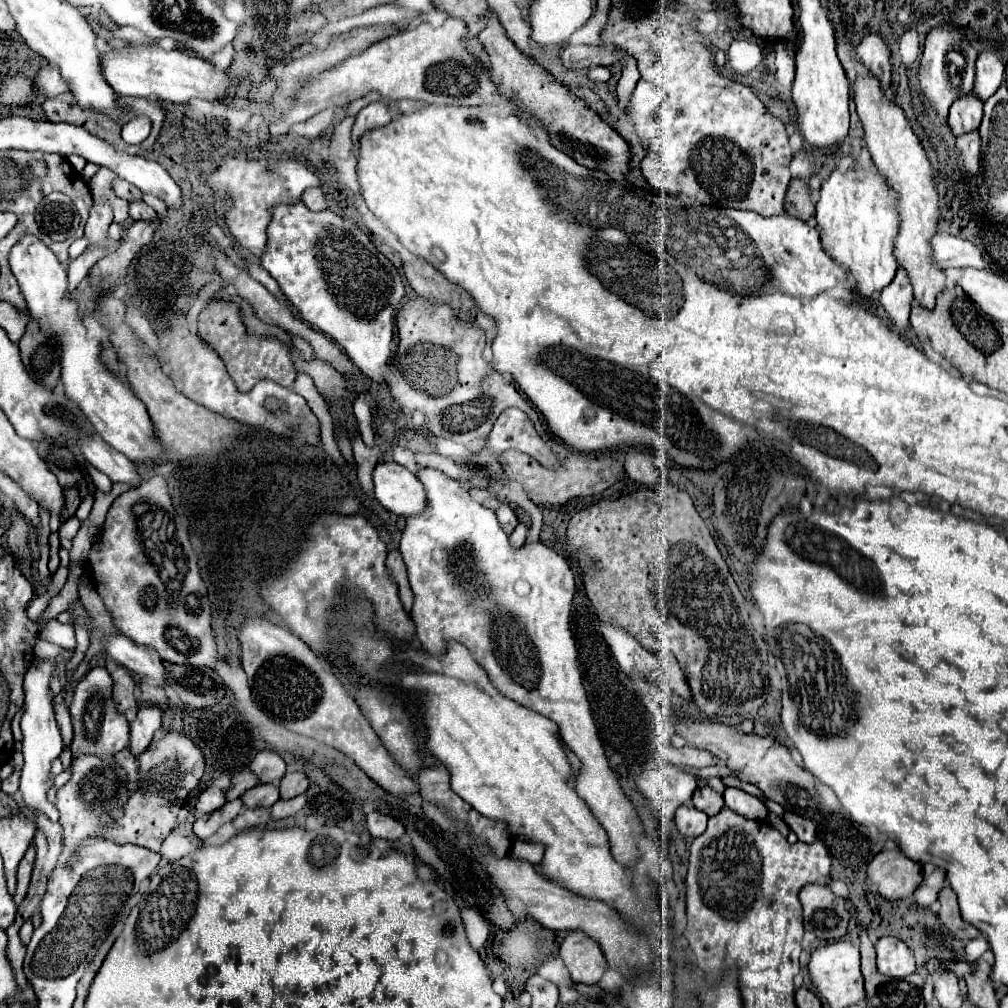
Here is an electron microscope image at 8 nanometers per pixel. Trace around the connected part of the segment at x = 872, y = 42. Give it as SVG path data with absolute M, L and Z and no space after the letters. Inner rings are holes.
M870 33L862 39L862 43L856 47L856 59L880 81L880 89L888 91L892 77L890 49L878 33Z

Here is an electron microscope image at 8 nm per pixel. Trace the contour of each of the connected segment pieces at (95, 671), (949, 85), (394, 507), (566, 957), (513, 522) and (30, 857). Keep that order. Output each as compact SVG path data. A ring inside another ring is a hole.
M104 667L88 669L88 673L74 685L72 693L74 693L70 703L74 727L74 741L70 745L72 759L80 755L96 755L100 759L112 759L118 751L126 749L130 743L130 729L126 717L114 709L110 673Z
M942 23L940 27L930 31L924 53L922 53L922 61L920 61L918 81L920 81L926 103L934 109L940 121L948 119L948 109L958 97L964 97L972 91L976 57L978 57L978 51L970 45L968 39L964 39L958 31L954 31L952 25Z
M384 457L374 467L374 485L376 501L396 515L410 517L426 505L426 493L418 477L392 461L392 457Z
M570 931L560 945L560 957L576 983L598 983L608 963L602 949L586 933Z
M484 499L482 505L488 507L488 509L492 509L498 515L498 523L504 529L504 533L510 535L514 531L514 527L518 525L518 519L516 519L516 515L510 511L510 507L506 503L500 503L496 499Z
M30 847L20 861L20 867L18 867L18 887L16 887L16 893L14 893L16 905L22 903L26 891L28 891L30 875L32 875L32 869L34 869L34 859L36 859L36 851L34 851L34 847Z

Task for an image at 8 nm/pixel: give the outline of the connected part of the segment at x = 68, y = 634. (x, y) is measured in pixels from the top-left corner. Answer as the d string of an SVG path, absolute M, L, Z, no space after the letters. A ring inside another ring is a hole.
M56 619L48 621L42 629L40 629L40 637L50 641L50 643L56 643L60 647L66 647L66 649L76 649L76 637L74 637L74 627L72 625L64 625L64 623L58 623Z

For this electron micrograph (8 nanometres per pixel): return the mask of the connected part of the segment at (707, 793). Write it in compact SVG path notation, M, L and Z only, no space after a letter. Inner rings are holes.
M700 787L700 789L696 789L692 801L694 801L694 807L696 807L696 809L704 811L704 813L710 815L710 817L716 815L716 813L720 813L720 809L724 807L722 795L718 795L718 793L716 793L714 789L710 789L710 787Z

